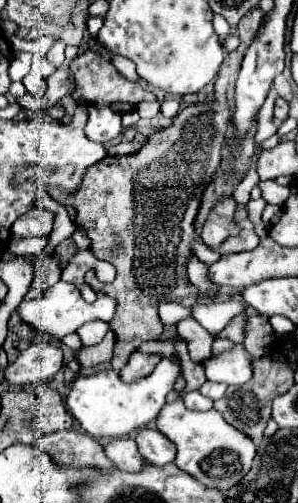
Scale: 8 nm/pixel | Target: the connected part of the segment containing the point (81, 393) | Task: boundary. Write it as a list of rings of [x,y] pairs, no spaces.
[[[167,356],[155,366],[149,376],[139,378],[133,384],[125,384],[115,370],[101,370],[91,376],[77,376],[67,396],[67,408],[79,420],[81,428],[93,438],[127,436],[157,418],[159,410],[163,408],[165,396],[173,390],[179,374],[181,366],[177,364],[177,358]]]

